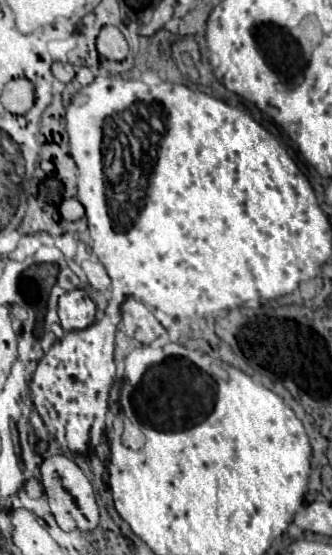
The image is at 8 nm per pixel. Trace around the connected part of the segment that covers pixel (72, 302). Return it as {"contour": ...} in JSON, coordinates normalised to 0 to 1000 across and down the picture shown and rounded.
{"contour":[[[211,523],[175,541],[175,569],[193,595],[253,595],[289,577],[289,548],[253,523]]]}

